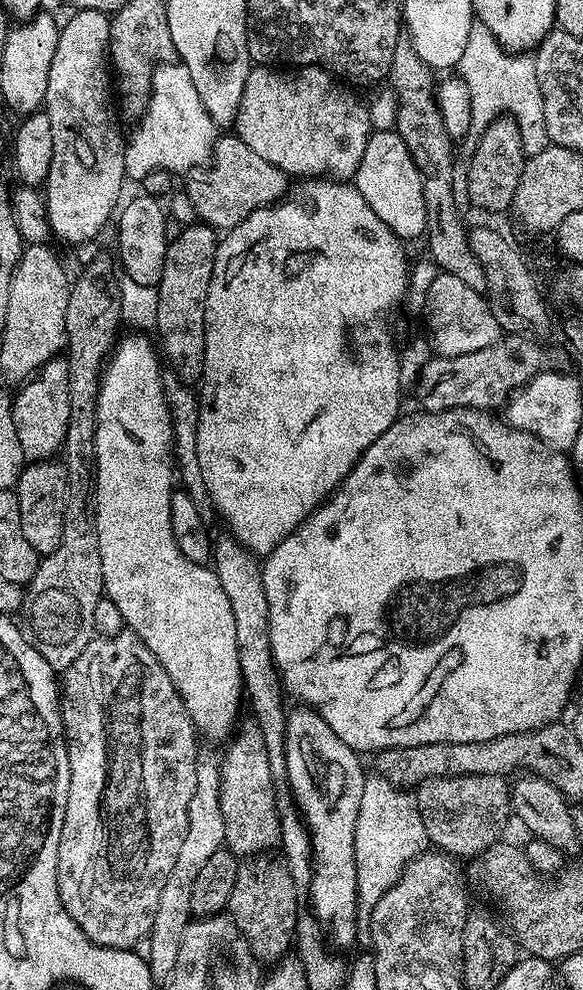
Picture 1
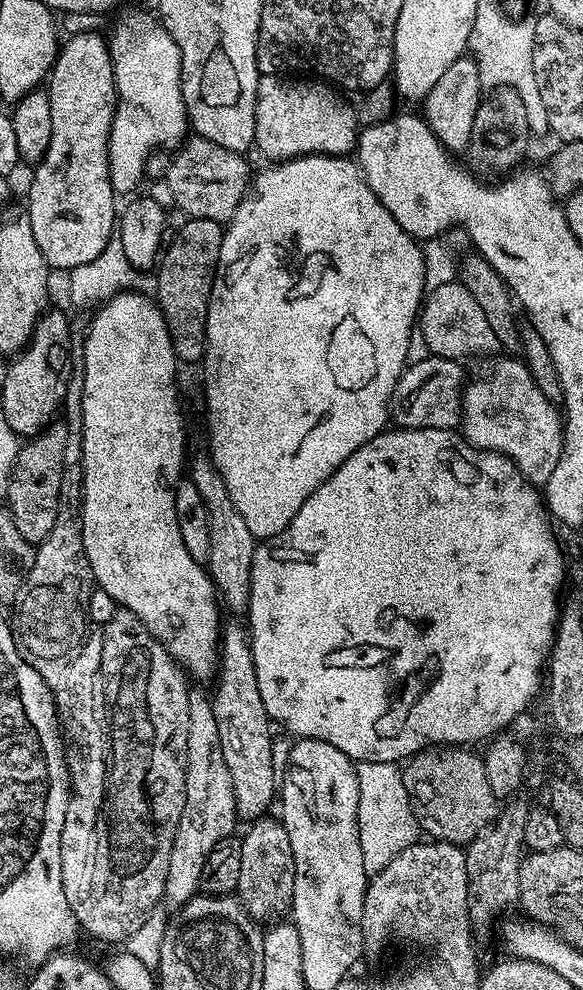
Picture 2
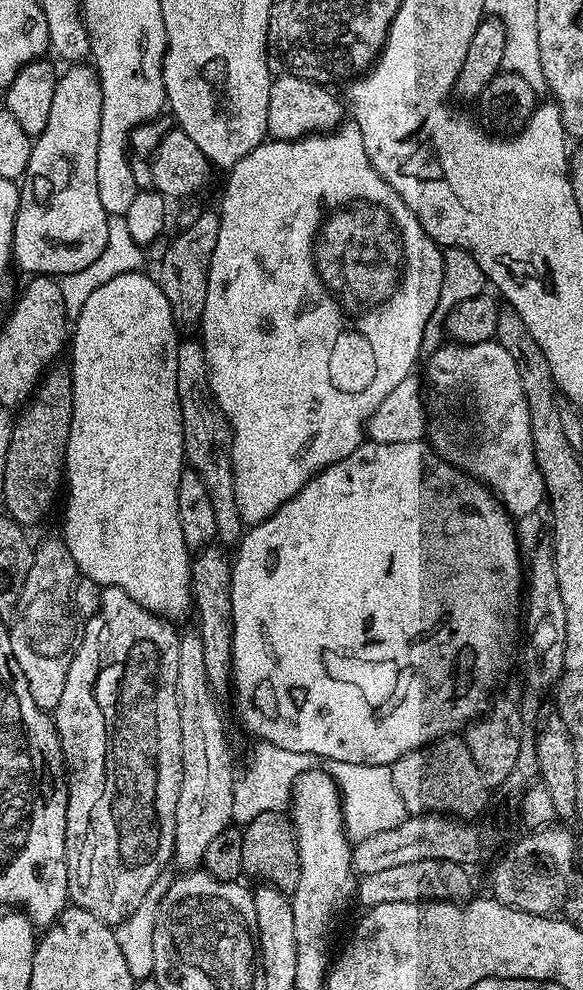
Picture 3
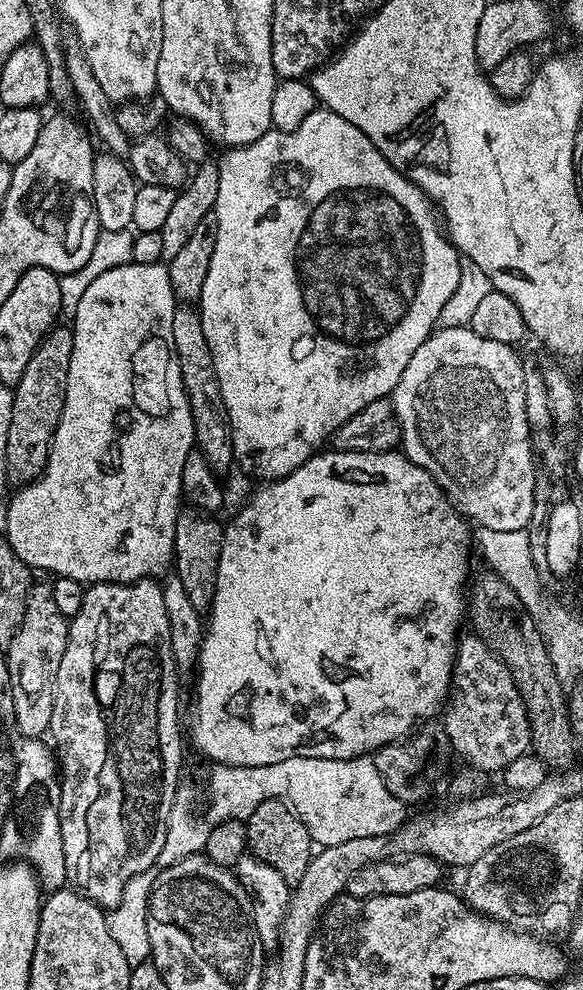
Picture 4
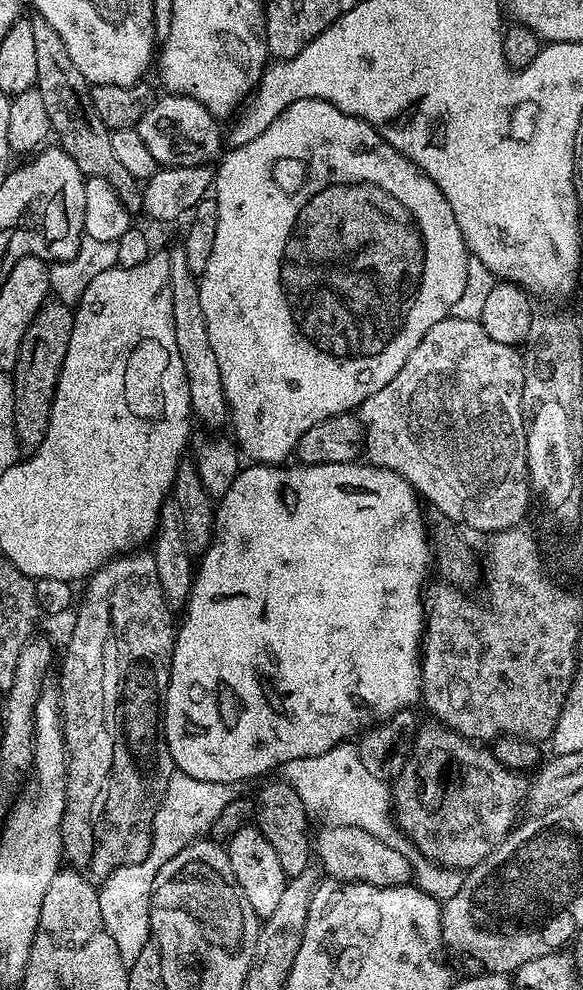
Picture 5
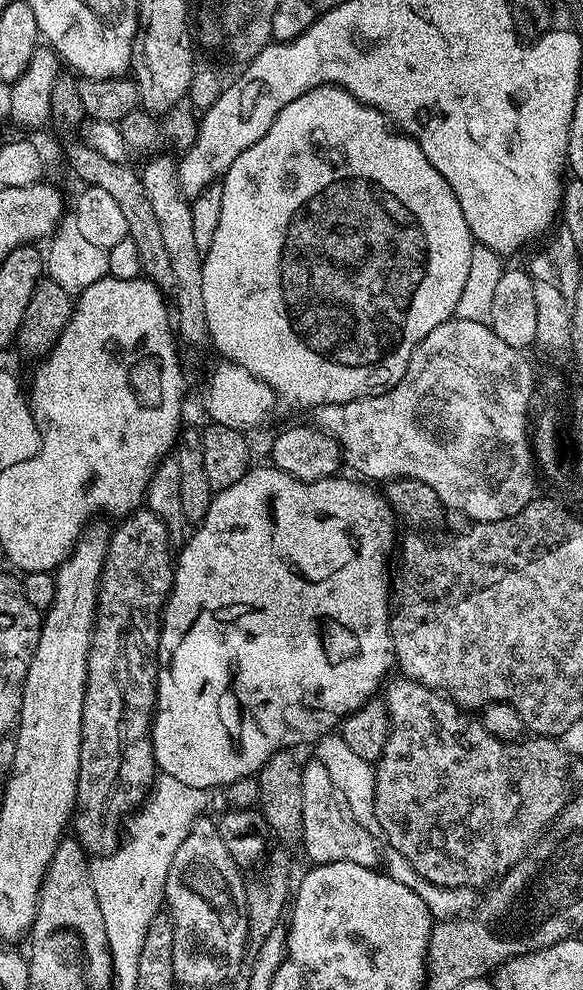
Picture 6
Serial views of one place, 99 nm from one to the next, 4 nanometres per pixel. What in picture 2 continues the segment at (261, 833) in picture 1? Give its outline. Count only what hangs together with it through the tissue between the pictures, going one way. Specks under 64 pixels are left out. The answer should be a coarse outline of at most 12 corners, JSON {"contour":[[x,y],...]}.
{"contour":[[220,633],[210,699],[236,815],[273,807],[278,770],[252,646]]}

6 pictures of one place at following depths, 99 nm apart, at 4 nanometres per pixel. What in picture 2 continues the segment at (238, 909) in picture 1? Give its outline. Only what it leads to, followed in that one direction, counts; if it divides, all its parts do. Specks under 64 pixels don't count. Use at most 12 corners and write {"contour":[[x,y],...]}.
{"contour":[[257,818],[240,840],[235,895],[257,922],[289,911],[290,834]]}

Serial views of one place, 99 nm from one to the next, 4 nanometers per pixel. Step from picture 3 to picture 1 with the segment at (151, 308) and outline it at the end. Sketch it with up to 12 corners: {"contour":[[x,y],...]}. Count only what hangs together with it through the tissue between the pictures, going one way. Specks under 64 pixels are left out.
{"contour":[[144,334],[96,395],[104,596],[205,741],[237,727],[234,610],[170,526],[171,410]]}

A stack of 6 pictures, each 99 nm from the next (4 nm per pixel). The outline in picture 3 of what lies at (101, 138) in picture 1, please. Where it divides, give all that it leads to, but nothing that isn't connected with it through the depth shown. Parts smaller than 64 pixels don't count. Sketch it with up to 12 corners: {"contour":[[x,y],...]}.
{"contour":[[57,75],[20,184],[12,258],[82,270],[106,246],[100,82]]}

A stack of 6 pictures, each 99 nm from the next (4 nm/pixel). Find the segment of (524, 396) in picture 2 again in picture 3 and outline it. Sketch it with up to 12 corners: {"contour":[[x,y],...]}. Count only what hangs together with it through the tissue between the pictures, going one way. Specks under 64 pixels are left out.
{"contour":[[427,357],[426,436],[519,518],[546,500],[514,358]]}

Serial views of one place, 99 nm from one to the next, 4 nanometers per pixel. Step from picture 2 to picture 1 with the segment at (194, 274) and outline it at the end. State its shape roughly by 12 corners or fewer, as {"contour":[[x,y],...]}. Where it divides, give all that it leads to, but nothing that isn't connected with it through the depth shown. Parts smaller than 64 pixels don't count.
{"contour":[[218,232],[168,242],[154,332],[189,386],[204,372],[206,298]]}

